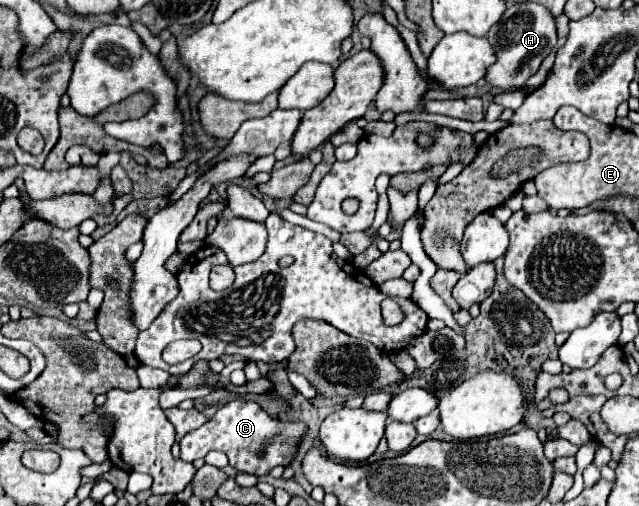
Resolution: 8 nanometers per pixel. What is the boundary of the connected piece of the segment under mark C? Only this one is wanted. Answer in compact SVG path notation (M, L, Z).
M233 399L227 405L223 405L211 417L209 423L201 425L199 429L189 431L181 439L181 459L195 461L199 457L205 457L211 449L217 449L217 451L227 453L231 467L235 467L239 473L263 477L273 467L277 467L277 465L287 467L295 459L295 453L297 453L305 433L307 433L307 423L271 417L255 401Z

